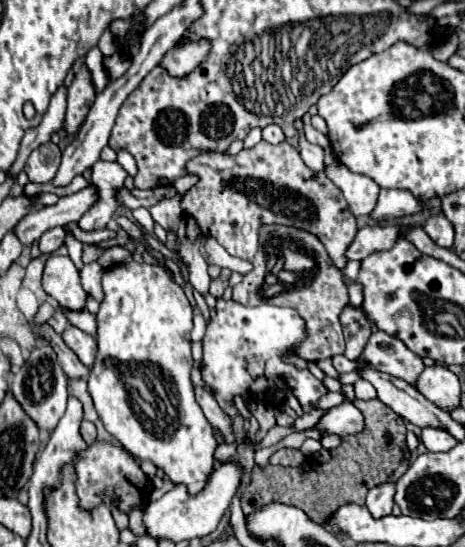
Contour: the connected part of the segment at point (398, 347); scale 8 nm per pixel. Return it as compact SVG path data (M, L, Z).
M374 331L370 335L368 345L364 349L364 359L368 359L368 363L372 363L378 371L404 379L412 387L424 371L422 357L410 351L400 339L384 331Z

